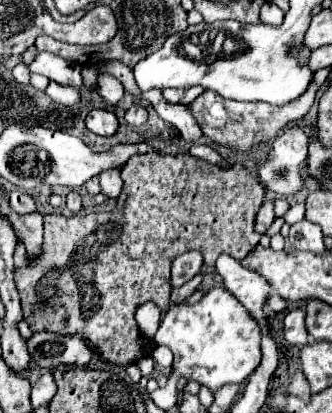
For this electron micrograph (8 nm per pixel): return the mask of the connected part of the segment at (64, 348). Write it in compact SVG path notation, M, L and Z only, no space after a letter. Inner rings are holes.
M38 332L28 340L30 356L42 368L56 368L60 364L86 366L94 358L94 350L84 338L60 336L52 332Z

